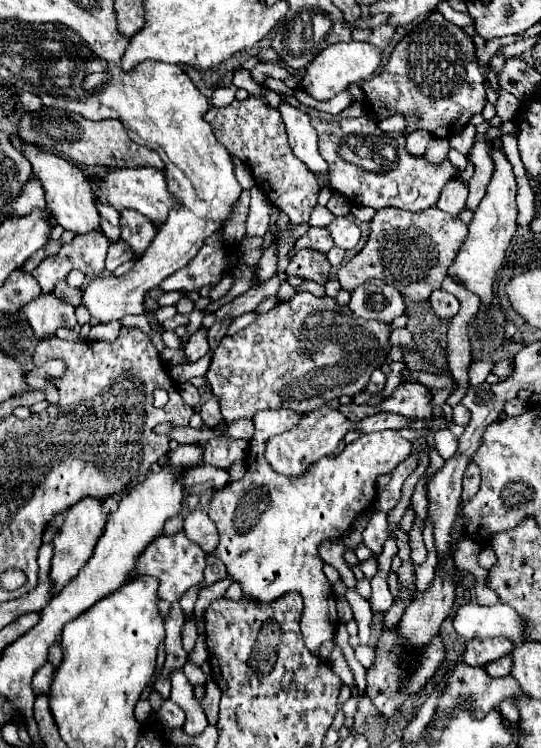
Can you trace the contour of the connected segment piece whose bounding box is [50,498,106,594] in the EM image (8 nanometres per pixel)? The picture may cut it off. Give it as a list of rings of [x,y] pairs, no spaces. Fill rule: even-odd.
[[[84,498],[66,512],[64,524],[52,540],[54,542],[54,558],[52,558],[52,568],[50,568],[50,580],[54,586],[52,594],[58,594],[80,572],[80,568],[90,560],[90,556],[94,552],[94,544],[102,536],[104,526],[106,526],[106,516],[102,514],[102,500]]]

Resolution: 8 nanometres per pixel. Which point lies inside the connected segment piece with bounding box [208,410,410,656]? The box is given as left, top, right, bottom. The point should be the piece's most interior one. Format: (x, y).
(270, 526)

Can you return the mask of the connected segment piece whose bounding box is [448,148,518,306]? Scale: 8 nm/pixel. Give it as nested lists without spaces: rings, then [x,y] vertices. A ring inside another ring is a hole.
[[[492,148],[492,158],[494,158],[494,176],[490,180],[488,192],[484,196],[484,200],[480,202],[480,206],[474,210],[472,222],[468,224],[470,234],[468,240],[464,242],[464,246],[458,252],[456,262],[450,266],[448,274],[452,274],[454,278],[458,278],[466,288],[470,288],[474,294],[480,296],[480,300],[484,304],[492,304],[492,284],[494,284],[494,274],[500,268],[506,248],[516,232],[516,180],[514,180],[514,172],[512,172],[512,164],[508,162],[508,158]]]

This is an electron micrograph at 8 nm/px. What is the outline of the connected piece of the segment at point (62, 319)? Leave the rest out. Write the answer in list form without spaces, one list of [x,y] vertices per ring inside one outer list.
[[[40,294],[36,300],[26,304],[22,308],[22,312],[26,314],[26,320],[32,326],[36,340],[54,336],[56,330],[62,326],[66,326],[66,328],[76,326],[74,306],[60,302],[52,294]]]

